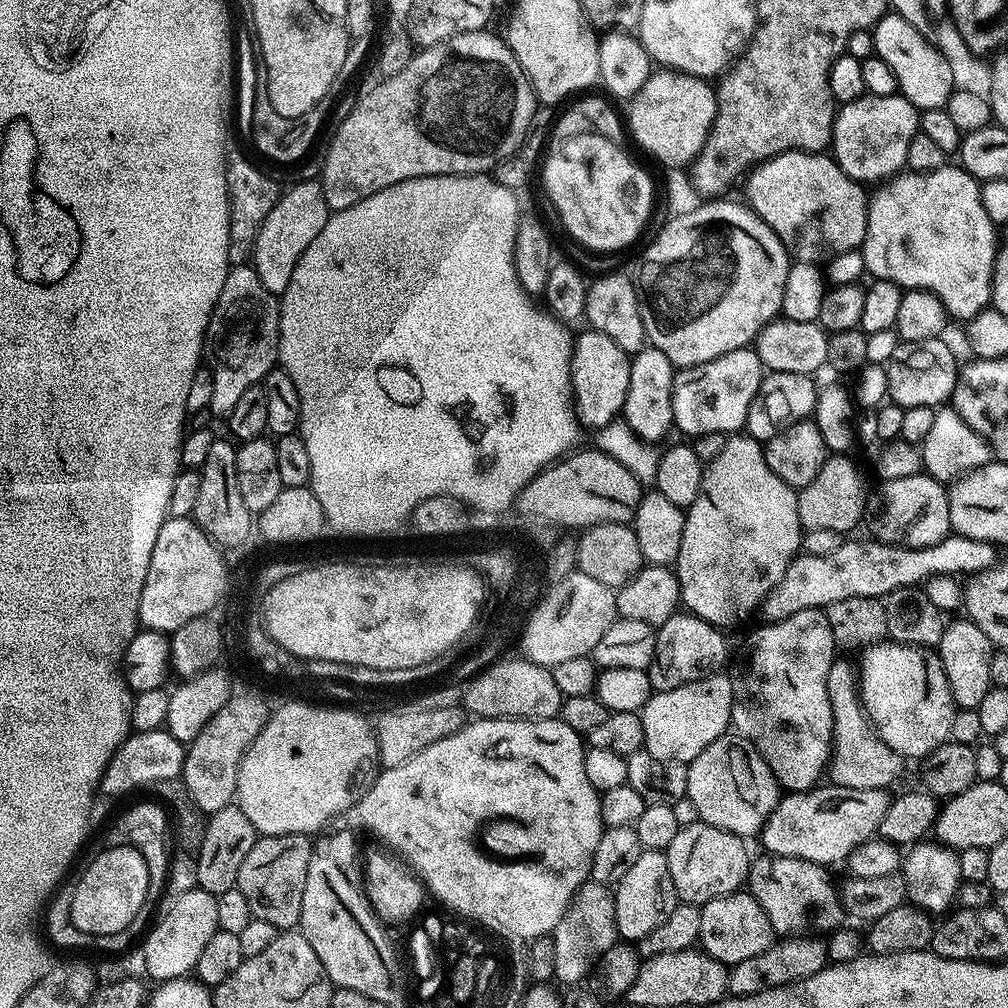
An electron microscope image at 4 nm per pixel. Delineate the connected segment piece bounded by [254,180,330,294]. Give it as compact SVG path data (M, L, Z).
M304 180L296 184L292 189L281 191L280 200L266 214L266 218L260 227L260 233L256 235L254 249L254 267L258 278L262 278L262 286L266 290L282 294L286 286L290 286L290 277L294 274L294 266L298 266L298 258L318 238L322 226L326 226L330 215L330 209L326 202L323 183L312 180Z

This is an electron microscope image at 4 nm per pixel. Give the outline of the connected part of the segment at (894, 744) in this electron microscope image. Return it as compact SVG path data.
M882 642L871 645L868 649L868 676L861 675L858 691L864 701L864 711L876 726L876 732L894 749L899 756L926 758L938 746L947 744L950 739L950 726L958 711L954 698L950 694L950 682L946 682L944 667L939 655L931 649Z

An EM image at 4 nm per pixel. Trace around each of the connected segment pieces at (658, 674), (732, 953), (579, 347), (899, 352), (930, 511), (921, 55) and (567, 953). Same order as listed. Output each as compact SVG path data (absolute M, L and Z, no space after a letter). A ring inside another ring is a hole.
M687 610L677 611L676 615L656 628L654 658L650 658L650 666L646 670L652 691L678 690L678 686L717 675L728 660L728 644L724 636L725 633L710 622Z
M747 890L714 898L699 905L699 909L701 912L699 947L718 962L729 966L746 962L746 958L762 954L774 943L774 933L770 926L770 918L766 918L766 910L758 906L758 902Z
M587 330L572 341L571 398L574 401L574 413L577 421L593 430L607 427L624 411L626 390L630 386L631 359L615 342L606 338L606 334Z
M936 337L918 343L899 343L886 364L889 399L895 401L898 407L937 407L951 397L960 366L959 363L956 364L952 350L945 342L945 339Z
M919 474L912 477L895 478L894 481L883 481L884 493L880 496L880 517L876 520L875 535L883 543L893 546L912 548L932 547L942 542L952 532L950 522L950 502L948 501L948 488L933 476Z
M889 11L876 21L875 32L871 51L882 58L890 70L894 70L894 78L898 78L899 95L904 96L917 110L945 107L956 83L954 74L950 74L950 62L946 62L942 53L925 36L918 34L918 30L914 30L906 18L894 11Z
M586 882L576 891L576 897L562 914L556 931L551 933L554 942L554 977L564 986L576 986L587 981L592 968L618 942L616 935L616 897L606 885Z

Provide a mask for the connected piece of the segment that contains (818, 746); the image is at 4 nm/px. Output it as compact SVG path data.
M819 608L798 610L798 614L790 614L790 618L773 620L765 625L749 638L748 657L740 673L732 676L731 727L756 747L781 789L807 792L821 783L820 775L823 772L825 775L834 752L832 706L826 690L826 678L838 655L838 647L830 622Z

